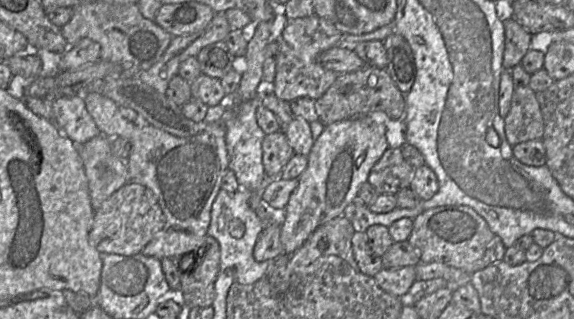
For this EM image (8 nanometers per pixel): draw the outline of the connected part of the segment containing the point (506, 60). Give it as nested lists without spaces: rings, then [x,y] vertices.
[[[514,18],[503,21],[505,29],[505,47],[503,54],[503,69],[511,70],[521,64],[522,58],[530,49],[532,35]]]

